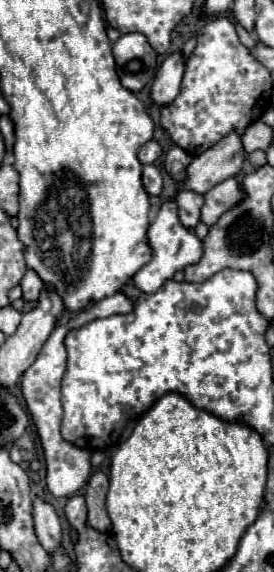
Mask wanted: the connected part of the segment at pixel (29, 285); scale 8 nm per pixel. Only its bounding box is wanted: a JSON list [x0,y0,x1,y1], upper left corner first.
[20,268,44,302]

